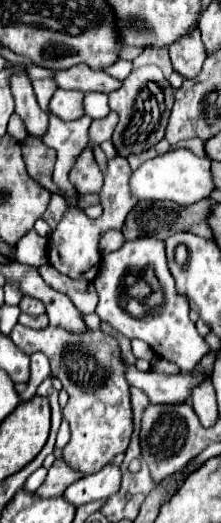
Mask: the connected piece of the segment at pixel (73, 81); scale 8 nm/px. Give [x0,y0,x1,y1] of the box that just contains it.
[54,67,120,93]

